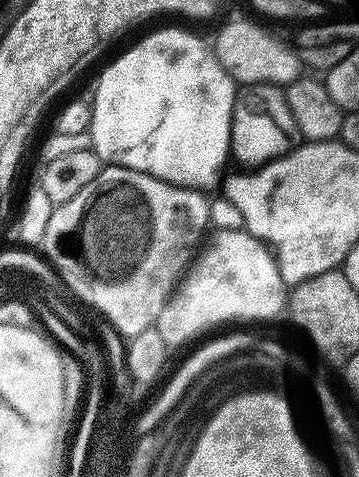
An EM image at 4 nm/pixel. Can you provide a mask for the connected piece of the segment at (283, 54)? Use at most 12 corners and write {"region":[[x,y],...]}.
{"region":[[231,20],[213,55],[232,81],[300,79],[296,49],[259,24]]}

